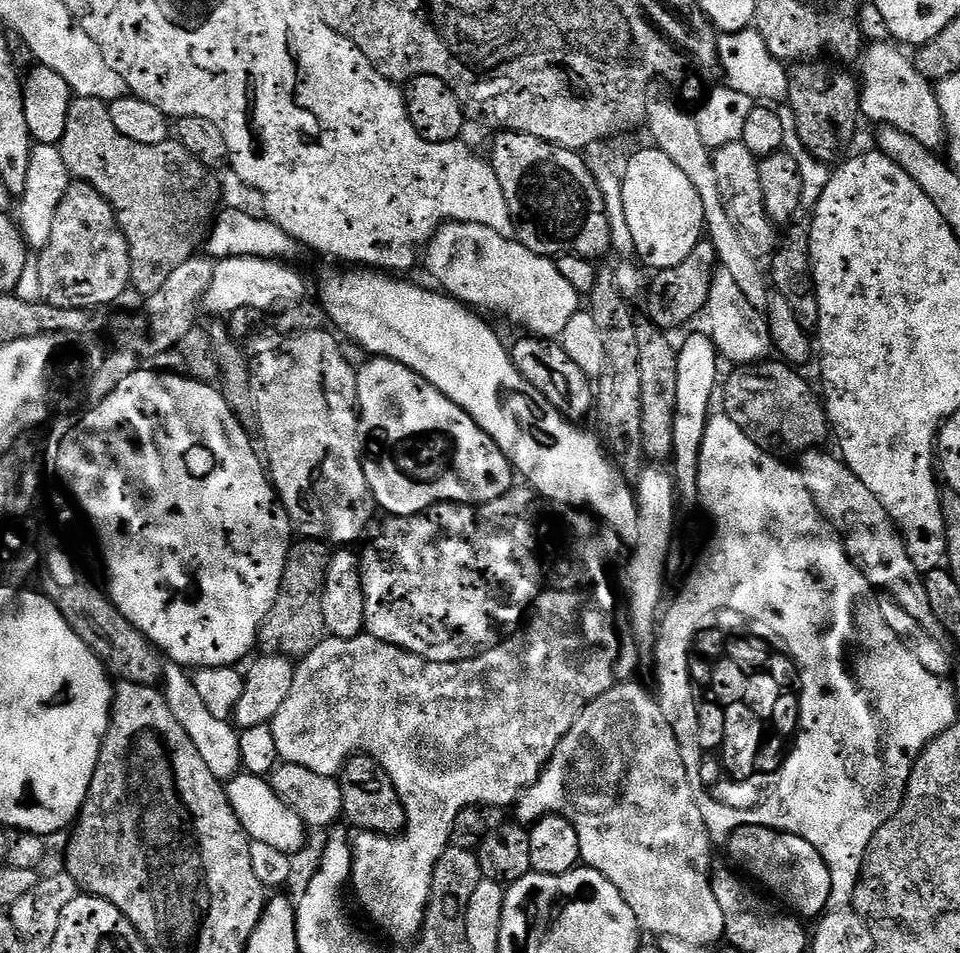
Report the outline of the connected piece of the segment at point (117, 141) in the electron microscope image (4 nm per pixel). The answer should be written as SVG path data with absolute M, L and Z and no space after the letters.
M73 99L69 110L68 121L66 122L65 134L61 138L58 145L61 152L62 161L68 168L68 173L79 183L89 184L94 190L98 190L98 194L102 194L102 198L106 198L106 202L116 211L116 217L120 223L122 234L126 234L126 242L130 246L130 270L132 271L131 287L137 288L141 292L141 297L147 298L161 289L166 283L166 278L177 270L188 259L195 257L201 251L202 245L207 241L209 231L218 215L220 204L220 184L212 177L213 169L209 165L198 162L198 158L194 158L194 154L190 154L190 150L186 150L186 146L182 146L180 141L175 138L169 138L164 144L155 144L154 146L146 146L145 144L135 144L130 142L124 136L113 135L112 141L108 144L104 156L100 153L100 116L102 120L102 104L98 100L90 99Z

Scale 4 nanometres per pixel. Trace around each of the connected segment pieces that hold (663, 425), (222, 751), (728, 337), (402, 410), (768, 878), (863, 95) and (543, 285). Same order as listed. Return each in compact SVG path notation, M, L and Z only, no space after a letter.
M651 322L637 323L638 334L638 367L642 369L642 434L640 443L642 452L649 456L649 461L664 462L672 455L674 446L674 414L676 413L676 399L678 398L678 348L674 343L667 340L665 333L660 327Z
M169 663L162 672L162 691L170 706L170 714L178 718L182 730L190 734L190 742L198 746L198 754L202 754L202 762L222 782L235 780L242 772L242 736L229 721L214 718L214 714L202 702L198 690L194 686L192 676L180 665Z
M717 267L710 282L710 294L703 310L708 316L708 328L717 353L732 366L758 365L773 355L772 335L761 309L750 306L746 294L738 287L730 270Z
M372 358L367 361L369 364L362 367L356 373L356 381L358 382L358 398L356 403L360 413L360 434L362 437L362 452L364 461L364 473L366 474L366 482L370 486L372 496L376 499L377 505L381 509L385 508L389 517L410 517L417 516L429 509L435 508L436 505L467 505L477 506L491 502L491 500L502 498L514 487L514 469L510 461L506 458L506 454L496 443L489 438L485 432L476 425L474 418L470 418L470 414L466 414L456 405L450 398L446 398L446 394L442 394L430 382L426 382L417 372L410 370L406 366L402 366L393 360L383 358Z
M766 826L733 828L728 838L728 852L733 860L731 863L737 869L745 868L740 870L753 881L761 880L769 888L767 891L777 901L785 900L780 902L787 905L795 915L816 918L828 908L830 870L826 862L822 862L822 854L818 854L818 850L814 850L806 838L798 838L793 832L779 832L777 828Z
M869 43L858 61L860 111L863 119L873 120L876 126L900 130L922 146L936 150L942 144L942 121L936 89L916 70L916 65L899 52L895 43Z
M441 224L423 253L422 264L428 267L429 274L441 284L437 285L461 304L485 313L497 312L498 315L521 324L525 328L523 331L533 336L558 338L566 330L570 318L574 318L574 314L581 311L582 296L570 282L562 278L555 259L534 254L526 246L522 246L519 240L507 240L504 236L507 235L503 231L481 224Z

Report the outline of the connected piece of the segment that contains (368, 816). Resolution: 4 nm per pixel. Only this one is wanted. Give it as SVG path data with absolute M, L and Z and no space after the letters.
M357 754L340 769L338 773L340 789L342 790L343 819L349 820L354 827L360 828L364 834L379 834L382 836L396 836L406 828L404 804L400 800L398 790L382 770L382 766L373 756Z

